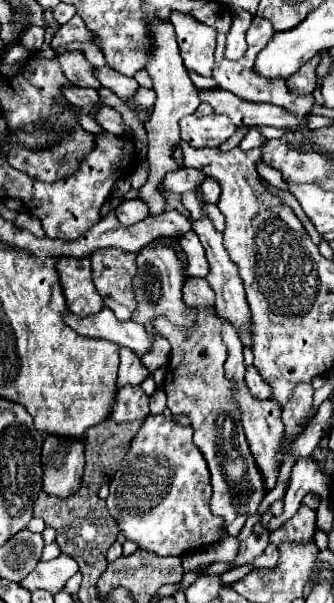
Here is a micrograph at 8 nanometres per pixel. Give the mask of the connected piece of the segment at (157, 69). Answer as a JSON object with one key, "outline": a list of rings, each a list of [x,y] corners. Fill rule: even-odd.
{"outline":[[[149,16],[147,18],[147,26],[153,34],[153,40],[155,40],[155,52],[153,52],[153,58],[149,60],[147,64],[147,72],[149,76],[153,78],[153,90],[157,92],[157,102],[153,106],[153,112],[151,112],[151,120],[147,122],[147,134],[149,134],[149,154],[147,154],[147,160],[149,160],[149,180],[147,184],[141,188],[141,200],[145,200],[151,208],[151,214],[161,214],[163,212],[163,206],[165,206],[165,198],[161,194],[161,180],[163,176],[169,172],[169,170],[177,170],[177,162],[173,160],[173,148],[175,144],[179,142],[179,118],[181,116],[187,116],[187,114],[193,114],[197,110],[197,106],[201,104],[199,100],[199,92],[197,88],[193,86],[185,66],[183,66],[183,60],[179,56],[179,46],[177,46],[177,40],[175,40],[175,30],[171,26],[171,22],[161,22],[159,18],[155,16]]]}

